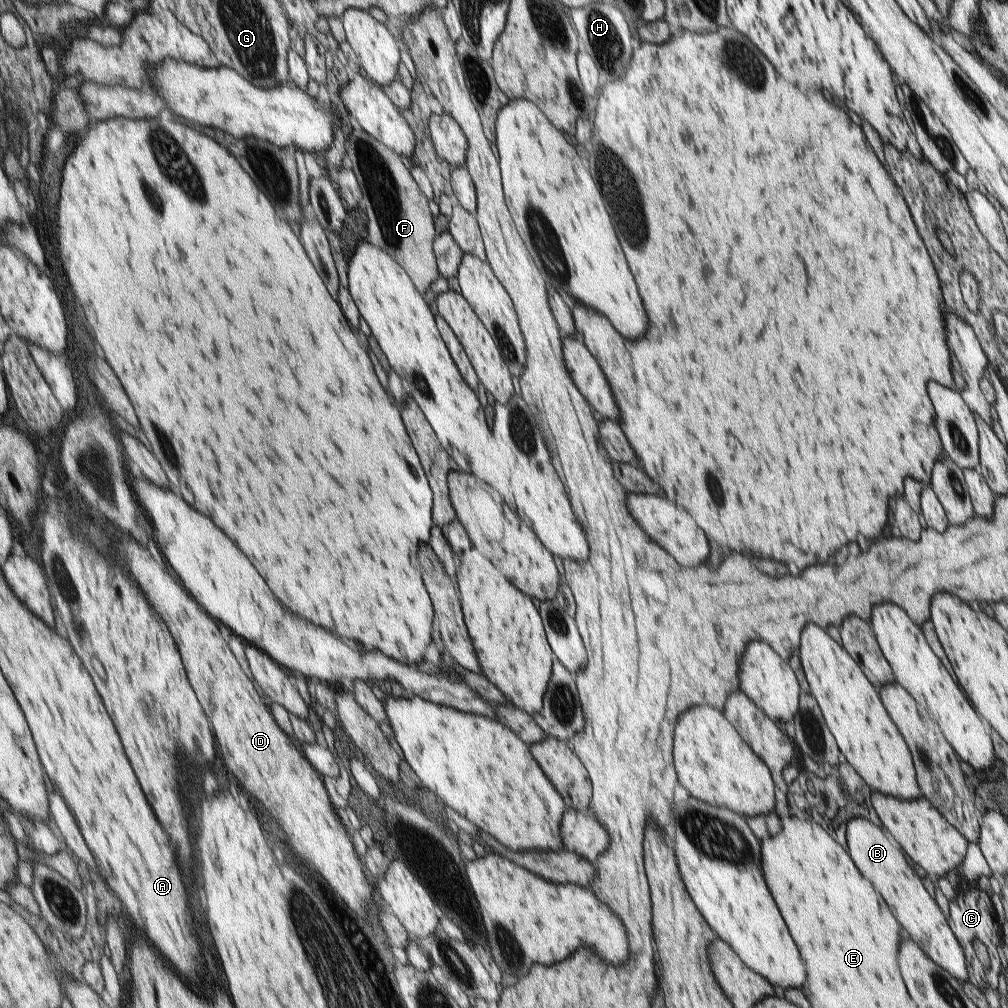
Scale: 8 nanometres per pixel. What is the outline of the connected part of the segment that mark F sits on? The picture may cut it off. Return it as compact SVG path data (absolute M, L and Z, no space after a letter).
M354 125L351 136L346 140L346 149L347 160L362 190L360 206L368 218L366 240L398 262L418 292L428 292L439 277L433 250L436 230L428 199L410 173L411 163L357 125Z

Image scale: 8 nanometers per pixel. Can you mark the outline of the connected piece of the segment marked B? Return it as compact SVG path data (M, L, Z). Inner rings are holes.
M854 818L848 822L847 828L848 850L850 850L850 856L856 864L856 868L860 872L866 872L866 876L870 876L870 882L874 884L874 888L878 888L878 892L888 904L888 908L894 912L898 922L902 922L904 930L920 946L922 952L938 966L942 966L944 970L954 974L960 982L964 982L968 978L964 950L958 944L938 903L930 896L928 890L922 885L921 878L908 864L906 856L902 854L901 845L877 822Z

